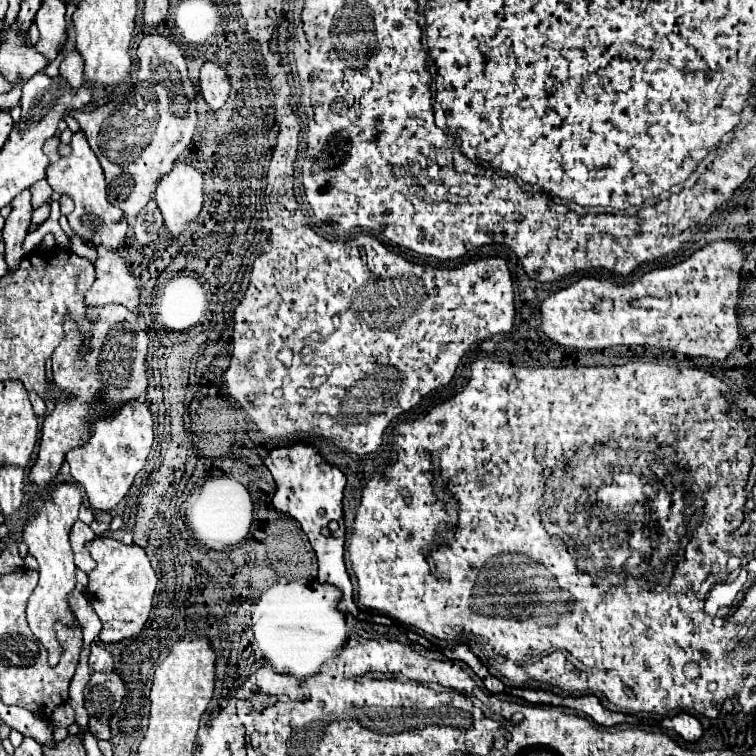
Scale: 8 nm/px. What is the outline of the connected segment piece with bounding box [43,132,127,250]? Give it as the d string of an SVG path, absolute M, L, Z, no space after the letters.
M83 132L73 134L73 140L71 140L73 152L67 158L57 156L57 146L59 146L57 136L47 140L45 146L43 146L43 152L49 158L47 182L57 194L69 194L73 198L75 210L67 216L71 230L85 242L93 242L95 246L103 244L109 250L117 250L125 240L127 222L123 220L123 210L113 206L107 198L107 186L105 186L101 164L97 160L95 152L89 148L89 142L87 142L85 134Z

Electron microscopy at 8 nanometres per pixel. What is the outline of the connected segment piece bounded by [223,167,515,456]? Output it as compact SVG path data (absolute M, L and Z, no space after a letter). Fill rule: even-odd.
M294 167L273 168L273 170L267 170L267 172L273 174L273 176L271 176L271 180L273 180L273 206L283 206L283 210L289 210L291 214L277 216L277 218L283 218L283 224L281 224L281 220L273 220L273 224L267 224L267 226L257 234L257 242L255 242L255 258L251 258L251 262L247 262L247 280L245 280L245 284L241 284L241 286L235 290L235 330L233 330L233 338L231 338L231 354L229 354L231 358L227 360L227 364L223 364L223 386L225 386L225 390L227 390L227 398L235 398L235 402L239 402L239 406L243 406L243 410L247 410L247 414L251 414L251 422L255 422L255 424L259 422L259 428L255 426L255 430L259 430L259 434L267 434L267 438L271 438L271 436L283 436L283 434L295 434L295 432L307 432L307 434L323 436L323 438L331 440L337 448L341 448L341 450L345 450L345 452L351 452L351 454L355 452L355 454L363 456L363 454L375 452L375 450L381 446L385 428L389 426L389 422L391 422L395 416L399 416L401 412L407 412L409 408L413 408L413 406L415 406L423 396L427 396L429 392L433 392L433 390L437 390L437 388L441 388L441 386L447 386L447 384L451 382L451 378L453 378L453 374L455 374L455 370L457 370L457 366L459 366L463 354L467 352L467 348L469 348L471 344L475 344L475 342L481 340L481 338L491 338L491 336L495 336L495 334L507 334L507 332L511 332L513 322L515 322L513 278L511 278L511 272L509 272L509 268L507 268L507 262L505 262L503 258L499 258L499 256L479 258L479 260L475 260L475 262L471 262L471 264L465 264L465 266L461 266L461 268L447 270L447 268L436 268L428 264L415 264L415 262L409 262L409 260L405 260L401 254L389 250L389 248L383 246L377 238L373 238L373 236L369 236L369 234L363 234L363 236L355 238L355 246L353 246L353 244L347 244L347 242L325 240L325 238L319 236L309 224L302 224L303 212L299 210L299 204L296 201L295 194L293 194ZM357 384L361 384L361 394L351 392L351 388L357 386Z

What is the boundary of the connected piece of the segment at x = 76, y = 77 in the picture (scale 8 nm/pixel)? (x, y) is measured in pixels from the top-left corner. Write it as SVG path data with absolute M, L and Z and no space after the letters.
M73 50L65 56L59 70L61 70L61 78L71 86L73 92L77 92L79 86L83 84L83 58L79 58L79 54L75 54Z

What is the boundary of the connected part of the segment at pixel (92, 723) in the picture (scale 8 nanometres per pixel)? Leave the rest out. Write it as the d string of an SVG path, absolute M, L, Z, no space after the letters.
M97 718L89 720L89 732L97 738L97 740L109 740L109 726L101 724Z

